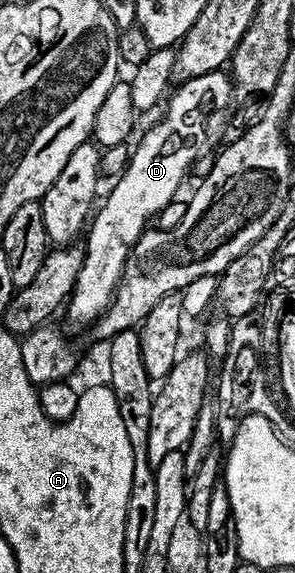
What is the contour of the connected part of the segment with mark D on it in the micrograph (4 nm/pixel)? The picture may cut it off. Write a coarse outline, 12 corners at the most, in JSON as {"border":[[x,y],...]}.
{"border":[[224,70],[188,79],[96,210],[67,300],[88,326],[185,174],[226,138]]}

